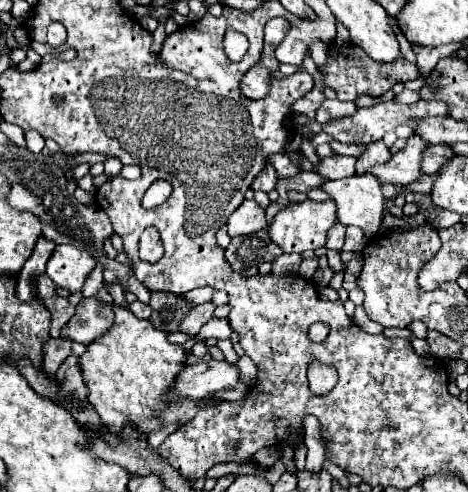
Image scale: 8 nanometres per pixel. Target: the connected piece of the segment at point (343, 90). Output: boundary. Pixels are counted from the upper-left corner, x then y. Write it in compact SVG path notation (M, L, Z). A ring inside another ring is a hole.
M344 46L344 52L338 52L338 58L328 56L328 60L320 68L320 72L324 76L322 82L326 86L330 86L338 94L340 100L352 100L352 98L358 98L362 94L378 98L386 90L390 90L396 82L420 78L418 66L414 62L408 62L404 56L400 56L398 60L392 60L390 64L382 64L376 60L370 60L370 56L366 56L366 52L362 52L362 48L358 48L358 46Z

